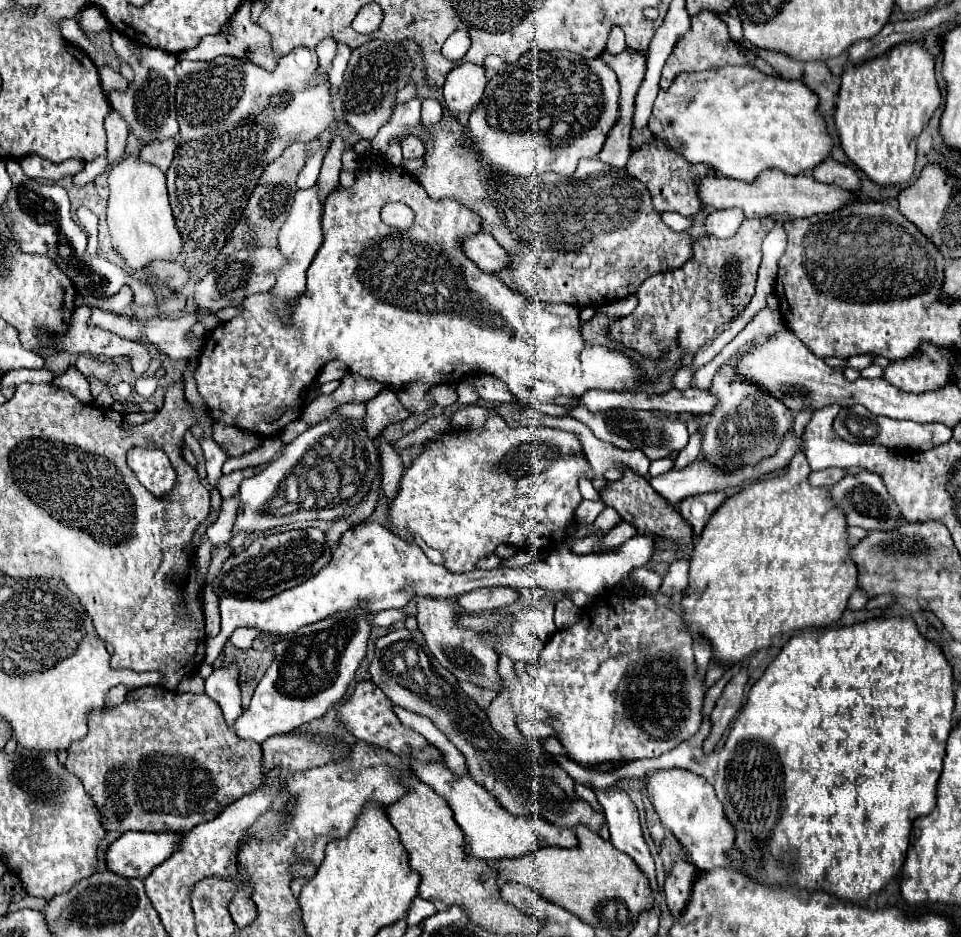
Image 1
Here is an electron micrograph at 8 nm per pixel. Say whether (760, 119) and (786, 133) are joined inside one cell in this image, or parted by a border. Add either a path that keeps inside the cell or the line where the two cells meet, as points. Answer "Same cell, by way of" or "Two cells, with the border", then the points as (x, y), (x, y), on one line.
Same cell, by way of (767, 131)

